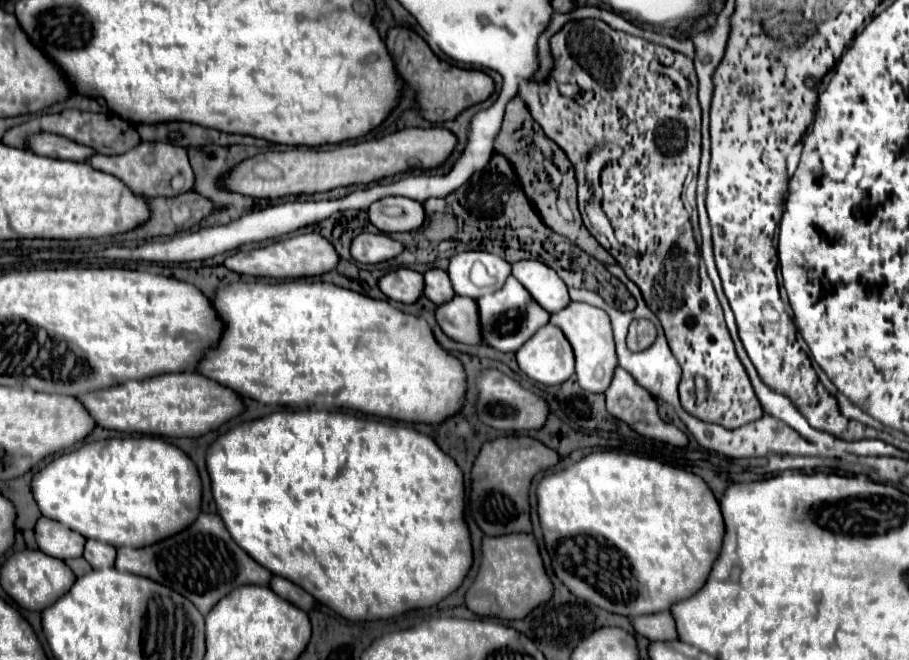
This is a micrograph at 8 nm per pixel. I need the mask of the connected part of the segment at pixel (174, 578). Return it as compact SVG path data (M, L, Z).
M202 512L196 522L182 532L164 538L156 544L144 548L122 546L116 554L116 568L124 572L132 572L154 582L160 582L174 592L180 592L184 598L192 600L192 604L206 614L222 596L232 592L242 584L258 584L268 586L272 574L252 560L228 534L224 522L216 514Z

